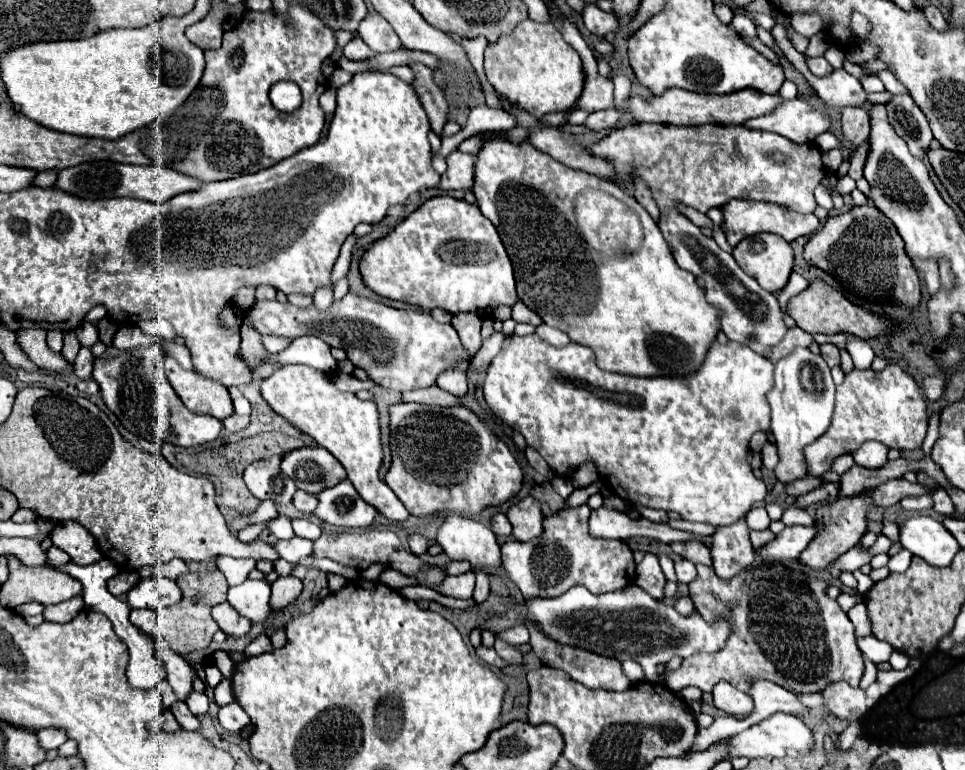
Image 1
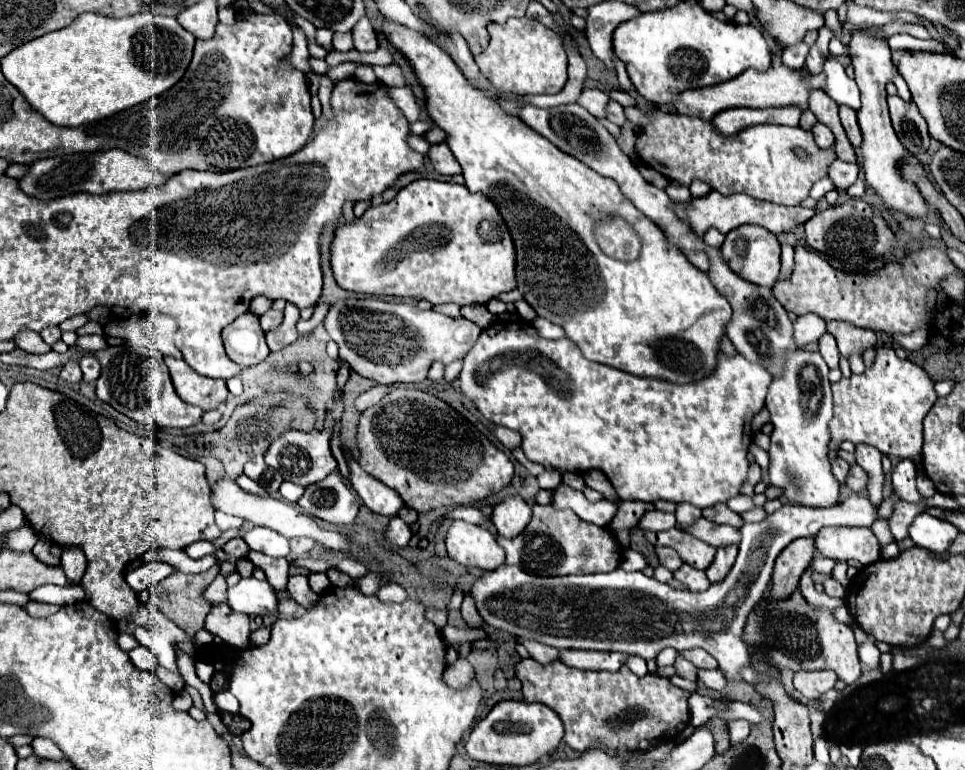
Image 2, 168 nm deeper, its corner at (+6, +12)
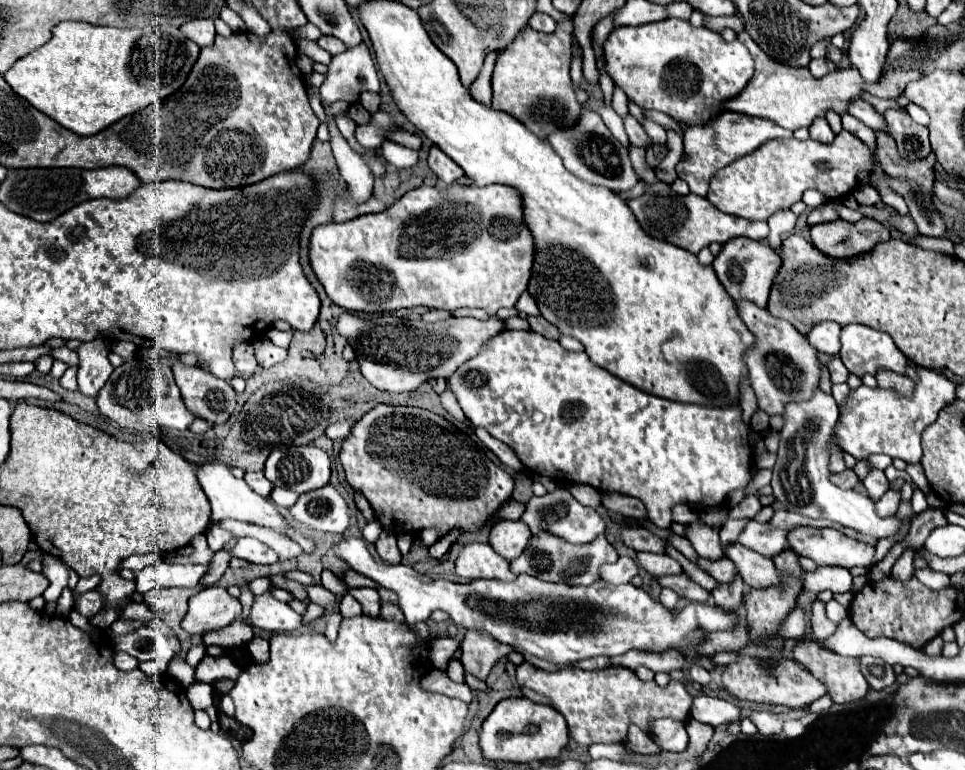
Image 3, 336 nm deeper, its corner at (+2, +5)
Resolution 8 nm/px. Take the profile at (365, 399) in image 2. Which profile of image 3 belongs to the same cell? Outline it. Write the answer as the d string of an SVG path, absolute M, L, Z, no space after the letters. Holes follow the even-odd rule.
M344 419L344 421L338 421L338 423L334 423L334 425L330 425L328 429L326 429L326 435L330 437L330 439L346 439L348 437L348 433L350 433L350 429L354 427L354 419Z

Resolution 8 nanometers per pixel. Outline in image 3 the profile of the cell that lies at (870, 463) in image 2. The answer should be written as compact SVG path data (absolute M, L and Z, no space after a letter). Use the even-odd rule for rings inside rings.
M872 467L872 469L868 471L868 475L866 475L866 479L864 479L862 483L864 483L866 491L868 491L868 497L874 499L874 501L880 499L880 497L890 489L884 471L880 471L880 469L876 469L876 467Z

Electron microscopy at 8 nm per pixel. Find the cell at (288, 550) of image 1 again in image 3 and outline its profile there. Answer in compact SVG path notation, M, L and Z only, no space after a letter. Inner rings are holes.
M250 537L238 539L238 543L232 547L232 555L246 559L250 563L262 563L262 565L270 565L270 563L278 561L278 555L270 547L266 547L258 539L250 539Z

